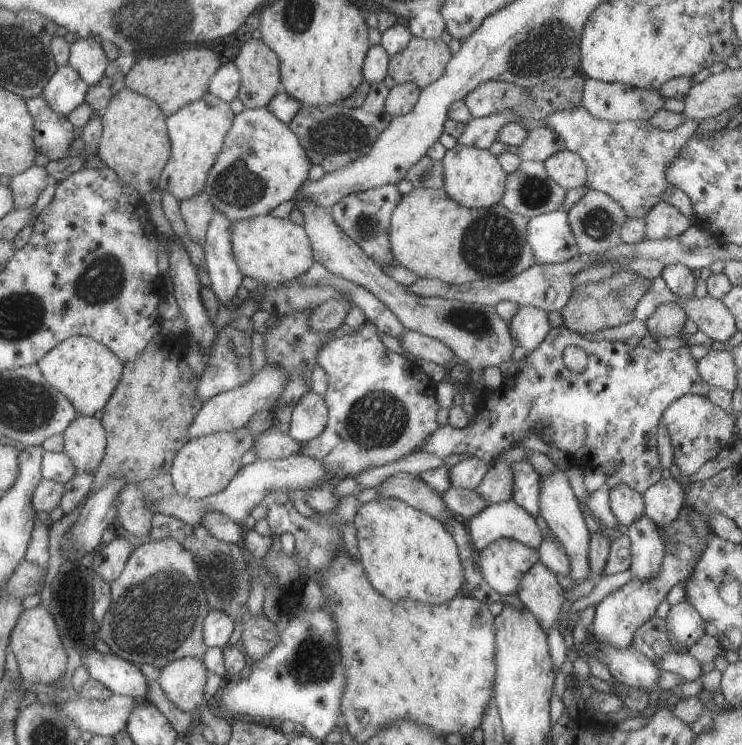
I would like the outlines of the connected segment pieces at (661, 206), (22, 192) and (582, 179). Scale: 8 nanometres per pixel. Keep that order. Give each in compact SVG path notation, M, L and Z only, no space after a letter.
M660 201L646 215L646 237L650 240L664 240L680 236L693 225L694 216L686 217L678 207Z
M35 164L22 174L11 176L9 187L14 196L14 210L32 208L50 182L51 178L46 168Z
M568 149L556 152L544 161L548 176L566 189L576 189L586 184L588 170L582 156Z

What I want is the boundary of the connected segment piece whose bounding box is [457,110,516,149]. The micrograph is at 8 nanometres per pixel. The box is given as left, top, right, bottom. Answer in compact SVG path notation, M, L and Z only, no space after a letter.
M504 110L482 118L473 117L457 139L458 144L473 144L480 149L489 149L494 142L498 141L498 132L502 130L502 126L510 123L516 123L516 112L512 110Z

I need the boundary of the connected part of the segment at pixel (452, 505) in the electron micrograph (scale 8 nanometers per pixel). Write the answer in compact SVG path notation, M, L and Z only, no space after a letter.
M452 487L441 496L453 517L462 521L474 518L490 506L475 490Z

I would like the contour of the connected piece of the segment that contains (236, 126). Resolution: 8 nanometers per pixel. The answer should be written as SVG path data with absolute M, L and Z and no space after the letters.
M267 107L243 109L234 115L222 152L208 175L205 192L215 210L232 222L258 215L269 215L276 206L295 200L313 164L298 137Z

